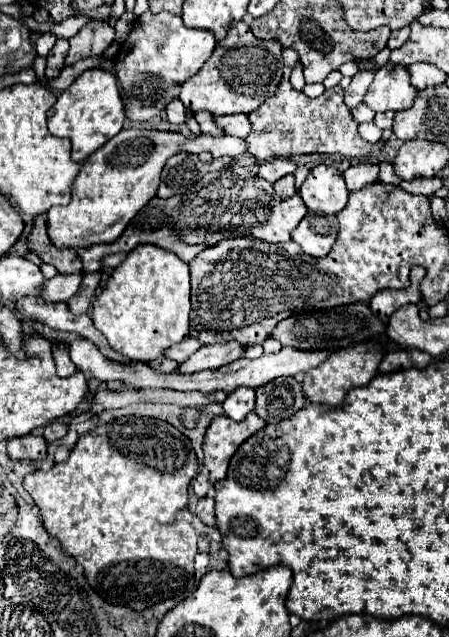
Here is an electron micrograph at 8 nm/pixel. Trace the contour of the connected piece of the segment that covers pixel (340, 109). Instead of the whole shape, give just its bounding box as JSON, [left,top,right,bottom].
[244,49,386,161]

